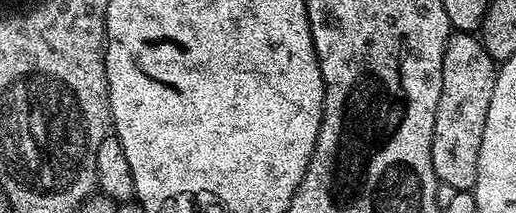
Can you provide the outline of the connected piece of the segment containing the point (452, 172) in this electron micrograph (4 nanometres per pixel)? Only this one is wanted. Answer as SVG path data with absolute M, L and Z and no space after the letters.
M451 32L444 51L440 103L436 103L436 123L432 131L432 167L439 182L445 188L447 185L447 190L470 191L476 183L480 143L484 139L484 123L488 119L488 103L492 99L495 76L496 62L490 58L479 38L474 33Z

